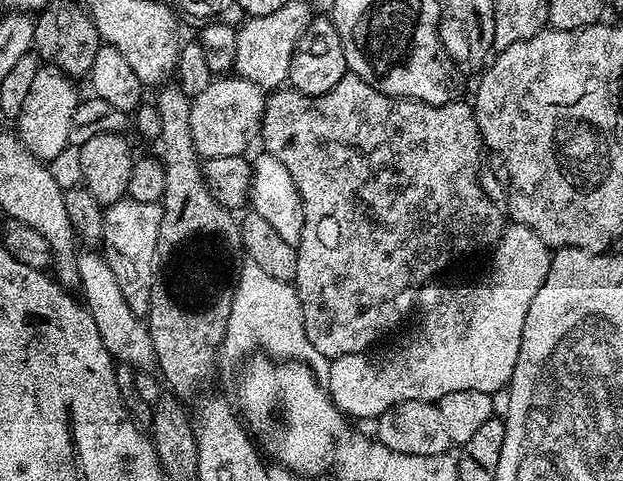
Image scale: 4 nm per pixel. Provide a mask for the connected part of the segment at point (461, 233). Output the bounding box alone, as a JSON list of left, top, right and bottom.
[260,73,506,359]

